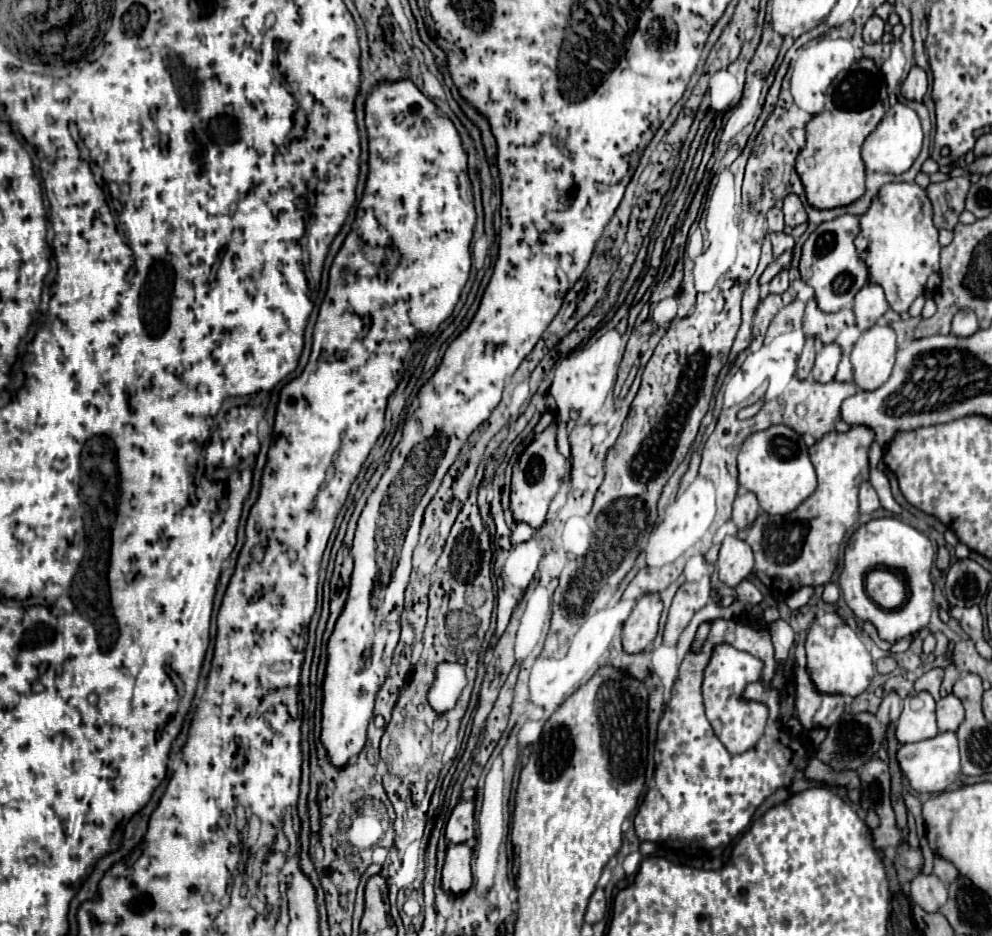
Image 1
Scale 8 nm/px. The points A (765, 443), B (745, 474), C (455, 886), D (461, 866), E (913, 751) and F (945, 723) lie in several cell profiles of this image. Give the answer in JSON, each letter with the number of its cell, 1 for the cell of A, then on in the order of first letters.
{"A":1,"B":1,"C":2,"D":2,"E":3,"F":4}

